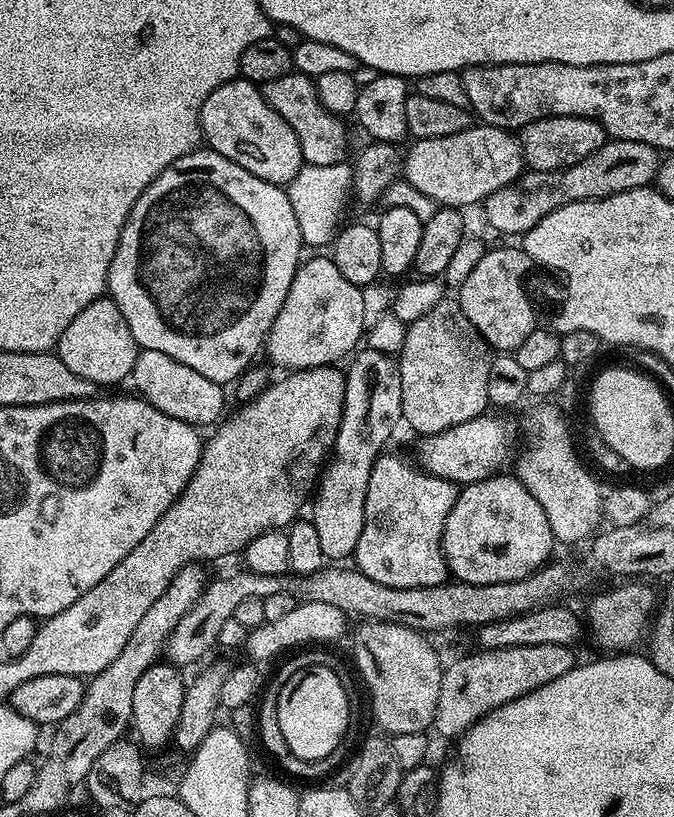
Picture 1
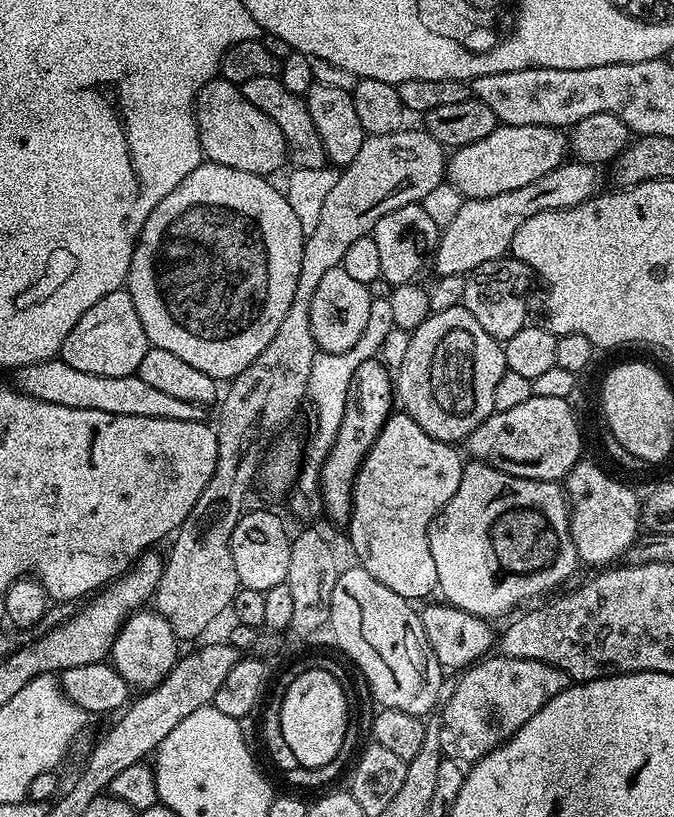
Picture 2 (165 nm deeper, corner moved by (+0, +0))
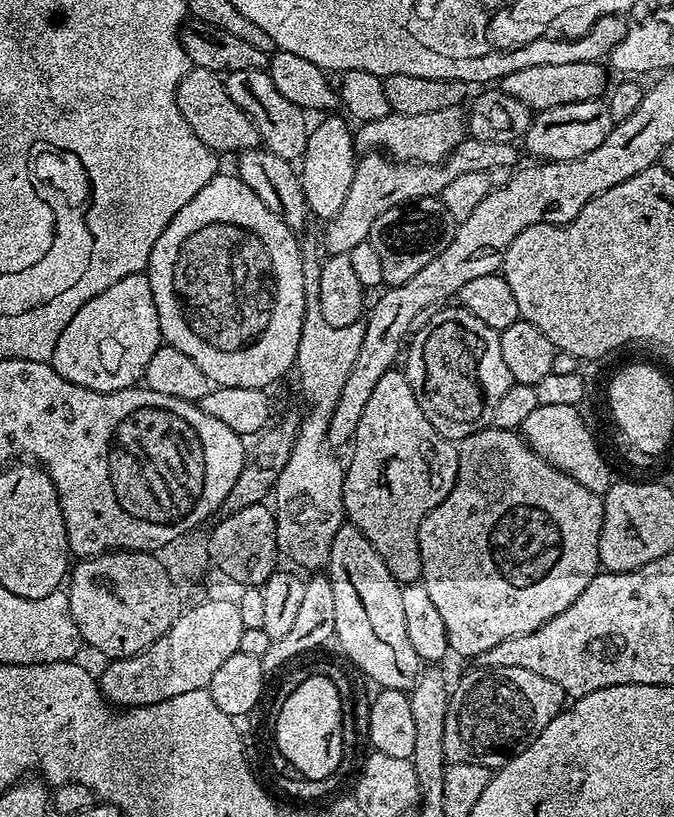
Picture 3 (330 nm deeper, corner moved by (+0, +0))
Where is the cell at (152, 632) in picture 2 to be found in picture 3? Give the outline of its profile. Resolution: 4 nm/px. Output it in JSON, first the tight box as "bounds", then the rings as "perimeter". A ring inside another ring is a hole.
{"bounds":[66,552,182,660],"perimeter":[[[105,552],[103,556],[90,556],[79,561],[80,564],[71,569],[70,579],[66,584],[70,614],[74,614],[74,622],[80,631],[80,639],[96,652],[101,652],[108,660],[121,660],[127,656],[146,650],[162,634],[174,626],[182,611],[180,592],[177,581],[166,574],[162,562],[151,552]]]}

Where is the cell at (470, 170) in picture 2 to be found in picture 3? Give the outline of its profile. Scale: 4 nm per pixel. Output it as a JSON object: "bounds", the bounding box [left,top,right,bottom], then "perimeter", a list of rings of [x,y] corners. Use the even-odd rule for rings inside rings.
{"bounds":[522,99,612,162],"perimeter":[[[603,99],[566,102],[566,106],[554,106],[533,115],[532,125],[524,136],[522,148],[527,155],[529,152],[532,158],[540,162],[582,158],[582,154],[590,154],[598,150],[602,142],[606,142],[612,125],[612,115]]]}

